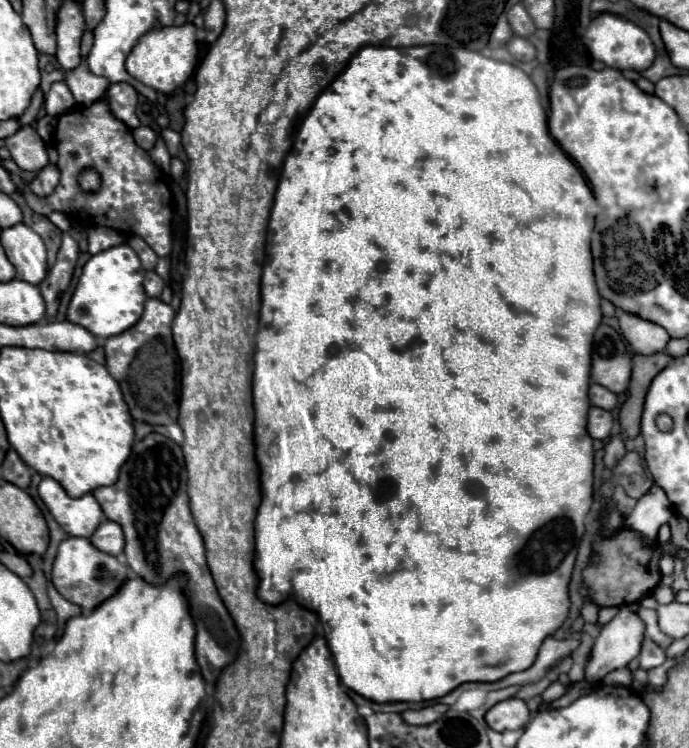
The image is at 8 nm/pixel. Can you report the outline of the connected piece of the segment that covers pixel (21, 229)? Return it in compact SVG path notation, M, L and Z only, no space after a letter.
M17 224L5 228L1 234L1 242L9 262L17 270L19 280L27 280L29 284L39 284L47 276L47 250L41 240L29 226Z

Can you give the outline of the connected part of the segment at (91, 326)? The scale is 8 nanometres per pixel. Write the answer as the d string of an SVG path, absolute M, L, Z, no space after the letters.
M127 244L107 248L91 256L83 266L83 274L69 302L67 320L73 324L81 324L99 338L109 338L125 332L143 314L143 304L147 300L147 294L141 286L143 274L145 270L141 266L139 256Z

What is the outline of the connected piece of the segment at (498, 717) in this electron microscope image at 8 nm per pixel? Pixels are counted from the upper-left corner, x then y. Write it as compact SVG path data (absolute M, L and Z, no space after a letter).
M509 698L509 700L495 704L485 714L485 720L497 732L519 730L529 722L529 708L521 698Z

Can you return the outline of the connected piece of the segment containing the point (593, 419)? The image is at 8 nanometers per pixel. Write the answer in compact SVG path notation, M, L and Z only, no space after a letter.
M593 406L593 408L589 410L587 430L589 430L589 436L591 436L591 438L599 438L599 440L609 438L611 426L613 426L613 416L611 416L611 412L607 412L607 410L603 410L603 408L597 408L597 406Z

